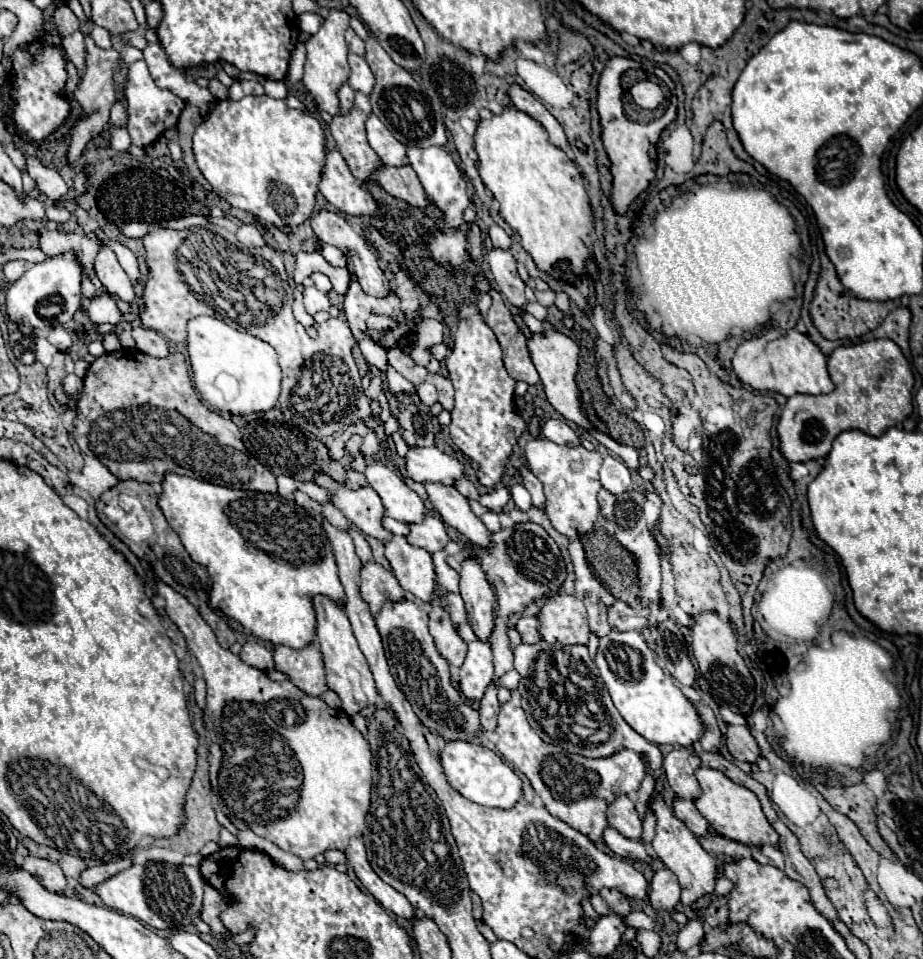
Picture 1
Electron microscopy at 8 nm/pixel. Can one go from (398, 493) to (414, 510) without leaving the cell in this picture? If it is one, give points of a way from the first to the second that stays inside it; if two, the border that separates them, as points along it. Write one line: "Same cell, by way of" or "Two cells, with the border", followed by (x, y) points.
Same cell, by way of (409, 500)

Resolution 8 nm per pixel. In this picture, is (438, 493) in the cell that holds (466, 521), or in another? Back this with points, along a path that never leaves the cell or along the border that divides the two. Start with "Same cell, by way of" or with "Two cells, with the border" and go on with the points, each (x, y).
Same cell, by way of (461, 511)

